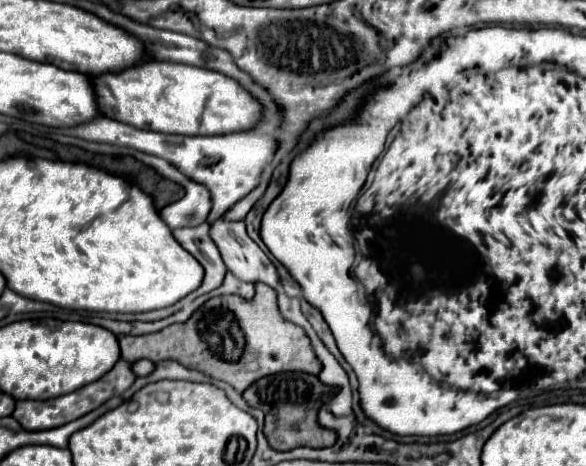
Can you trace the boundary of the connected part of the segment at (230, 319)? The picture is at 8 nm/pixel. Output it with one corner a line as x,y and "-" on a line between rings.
259,282
255,290
255,298
249,302
241,296
211,298
183,324
171,324
159,332
145,336
119,336
121,358
127,362
141,358
147,358
151,362
177,360
187,368
201,370
211,378
229,382
239,394
247,390
251,382
257,382
267,374
291,370
317,376
323,366
315,356
305,330
281,318
277,308
277,294
271,286

